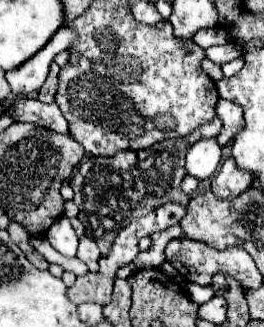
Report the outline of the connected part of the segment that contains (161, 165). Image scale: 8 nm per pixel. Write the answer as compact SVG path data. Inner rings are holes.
M217 116L207 126L193 130L183 138L169 138L163 144L153 144L147 150L125 150L111 158L91 156L83 162L71 180L75 190L73 202L79 206L79 218L85 224L85 236L97 242L101 256L107 256L115 236L137 216L145 216L149 210L159 208L167 202L187 206L189 196L181 190L181 180L185 178L185 154L201 138L217 136L222 122Z

